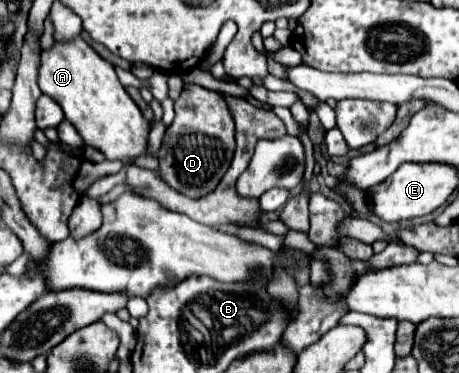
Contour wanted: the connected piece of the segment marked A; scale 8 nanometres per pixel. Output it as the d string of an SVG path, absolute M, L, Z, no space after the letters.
M82 37L72 43L56 43L50 51L42 51L38 85L44 95L52 97L62 107L84 145L102 151L108 161L118 159L130 167L140 155L148 155L150 121L144 119L138 105L120 85L112 63L102 59Z

